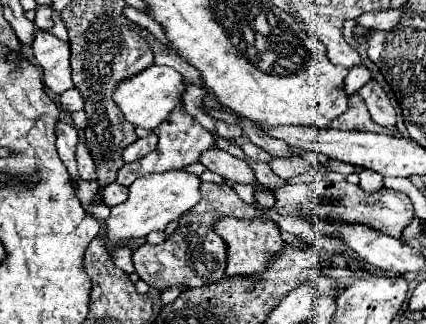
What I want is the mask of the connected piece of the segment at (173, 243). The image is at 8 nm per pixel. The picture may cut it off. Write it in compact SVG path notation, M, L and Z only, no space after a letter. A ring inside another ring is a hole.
M203 182L199 186L201 190L201 200L181 214L179 218L179 228L161 244L141 244L133 252L133 264L135 272L139 274L141 280L145 280L151 288L165 290L169 286L183 284L187 288L197 288L205 286L211 282L217 282L219 278L225 276L225 260L227 260L227 246L223 246L223 240L213 232L215 220L221 216L231 216L231 218L267 218L259 210L247 206L233 186L229 182L223 184L211 184Z

